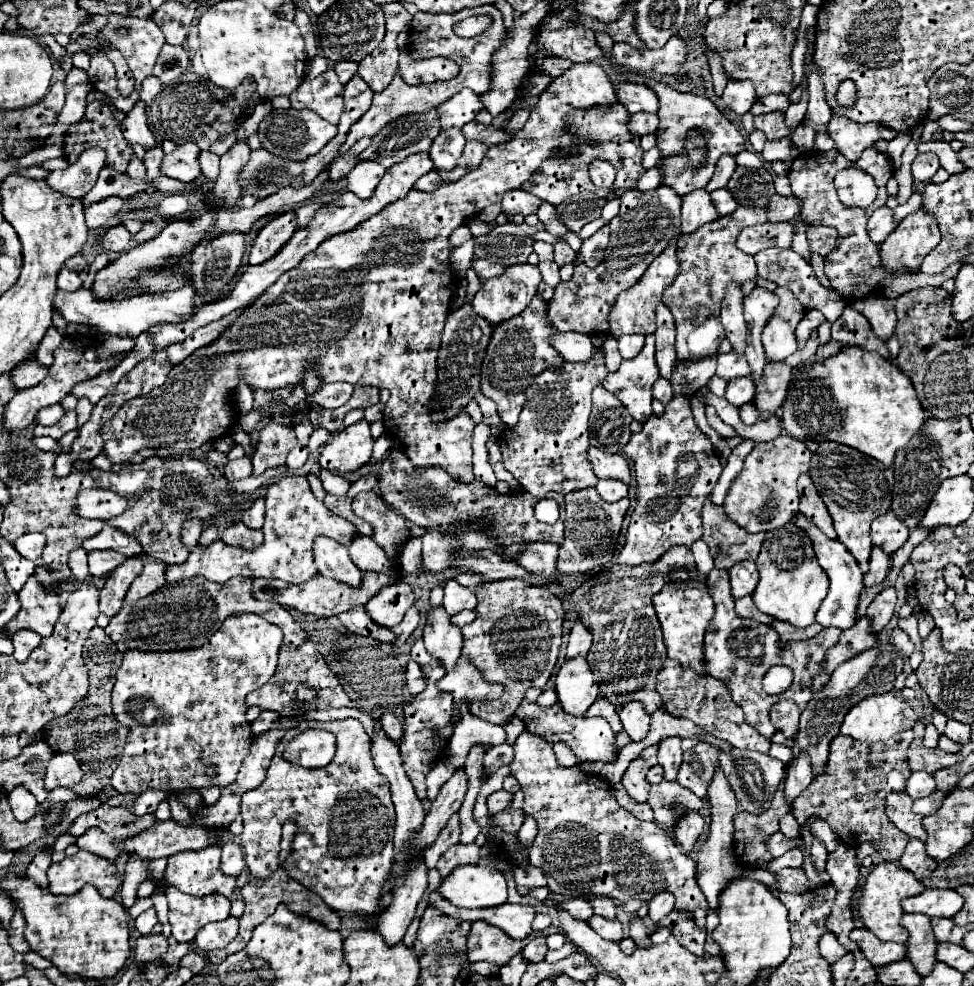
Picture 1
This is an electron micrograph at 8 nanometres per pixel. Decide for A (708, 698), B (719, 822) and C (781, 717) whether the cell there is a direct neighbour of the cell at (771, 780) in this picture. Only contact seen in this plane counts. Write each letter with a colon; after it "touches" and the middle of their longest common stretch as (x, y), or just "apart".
A: touches (748, 749)
B: touches (730, 787)
C: apart

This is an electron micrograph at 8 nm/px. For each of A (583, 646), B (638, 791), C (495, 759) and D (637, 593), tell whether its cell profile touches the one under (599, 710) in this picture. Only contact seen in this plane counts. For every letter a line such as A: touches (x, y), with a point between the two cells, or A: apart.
A: apart
B: apart
C: apart
D: touches (608, 701)

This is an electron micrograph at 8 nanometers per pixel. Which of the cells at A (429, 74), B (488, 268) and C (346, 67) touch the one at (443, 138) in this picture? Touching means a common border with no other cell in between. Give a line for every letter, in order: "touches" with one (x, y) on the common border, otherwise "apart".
A: apart
B: apart
C: apart

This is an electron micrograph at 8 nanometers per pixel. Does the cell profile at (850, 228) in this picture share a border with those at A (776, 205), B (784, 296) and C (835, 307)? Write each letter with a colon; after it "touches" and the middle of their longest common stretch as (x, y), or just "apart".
A: touches (801, 203)
B: apart
C: touches (839, 294)

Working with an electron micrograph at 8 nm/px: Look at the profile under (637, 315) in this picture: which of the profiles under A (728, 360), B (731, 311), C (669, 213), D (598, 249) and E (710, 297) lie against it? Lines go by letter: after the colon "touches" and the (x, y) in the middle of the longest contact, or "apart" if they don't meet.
A: apart
B: apart
C: touches (637, 280)
D: apart
E: touches (677, 272)

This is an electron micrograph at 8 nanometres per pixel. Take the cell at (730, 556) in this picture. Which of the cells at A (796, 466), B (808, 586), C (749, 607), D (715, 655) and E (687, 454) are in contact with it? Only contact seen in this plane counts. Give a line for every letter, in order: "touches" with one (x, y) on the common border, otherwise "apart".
A: touches (737, 524)
B: touches (760, 547)
C: apart
D: touches (720, 568)
E: touches (701, 518)

